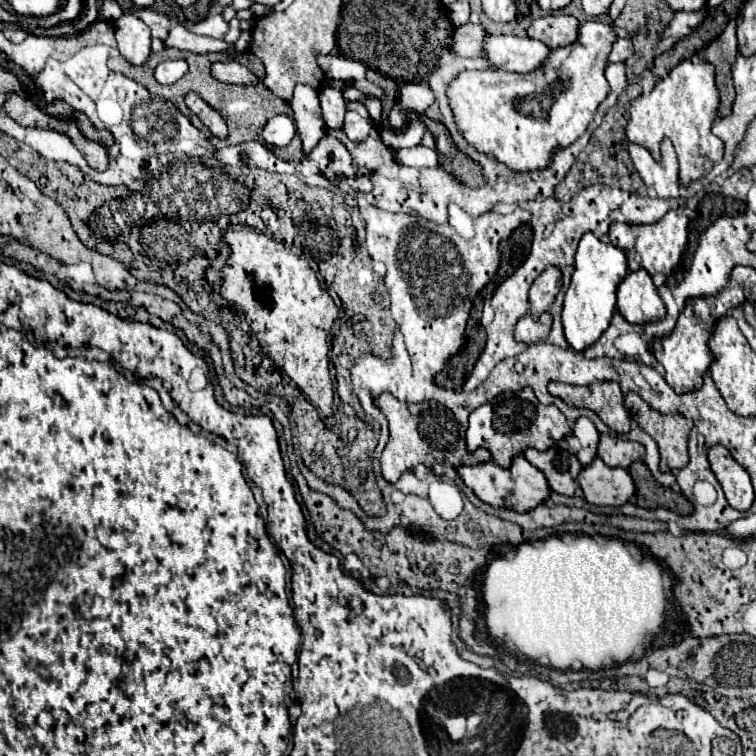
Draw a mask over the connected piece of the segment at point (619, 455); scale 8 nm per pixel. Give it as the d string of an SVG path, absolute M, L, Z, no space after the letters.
M602 434L598 456L612 468L628 468L632 462L644 456L644 446L630 440L620 440L614 434Z

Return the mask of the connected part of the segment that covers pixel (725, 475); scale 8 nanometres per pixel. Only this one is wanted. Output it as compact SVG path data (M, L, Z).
M722 444L710 446L708 460L714 476L722 484L728 504L740 512L750 510L754 502L754 488L748 472L730 456L730 452Z

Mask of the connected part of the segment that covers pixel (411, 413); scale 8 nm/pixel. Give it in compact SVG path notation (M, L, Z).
M382 394L380 398L376 398L376 406L384 412L390 424L390 440L380 458L382 476L386 482L396 482L404 472L414 470L418 464L424 464L426 468L432 468L434 464L446 464L458 468L458 466L492 462L492 454L488 454L488 450L484 448L468 452L466 432L446 406L440 406L436 402L406 404L398 402L392 394Z

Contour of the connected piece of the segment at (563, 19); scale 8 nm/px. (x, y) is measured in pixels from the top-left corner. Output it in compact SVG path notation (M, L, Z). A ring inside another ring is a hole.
M542 16L532 20L528 26L528 36L544 42L548 48L568 46L576 40L578 20L574 16Z

